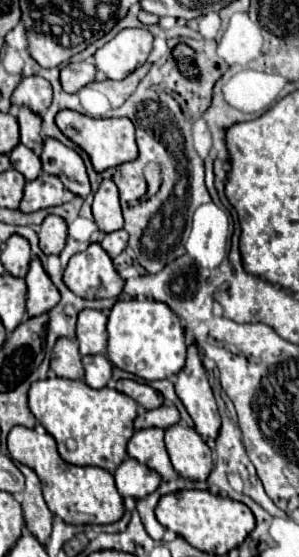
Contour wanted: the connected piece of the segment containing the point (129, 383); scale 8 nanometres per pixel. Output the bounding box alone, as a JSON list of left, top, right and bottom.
[115,379,163,409]

